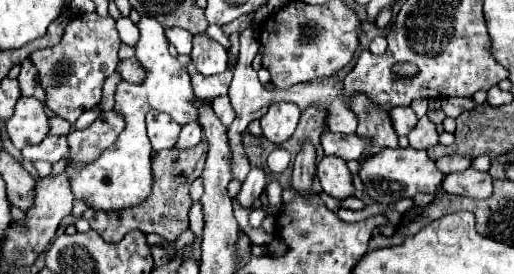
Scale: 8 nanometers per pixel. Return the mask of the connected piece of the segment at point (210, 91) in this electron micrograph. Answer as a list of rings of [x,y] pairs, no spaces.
[[[193,62],[189,64],[189,74],[193,80],[195,96],[201,100],[213,100],[215,96],[227,94],[227,88],[233,76],[229,70],[225,70],[223,74],[215,74],[215,76],[201,76],[199,72],[193,72]]]

